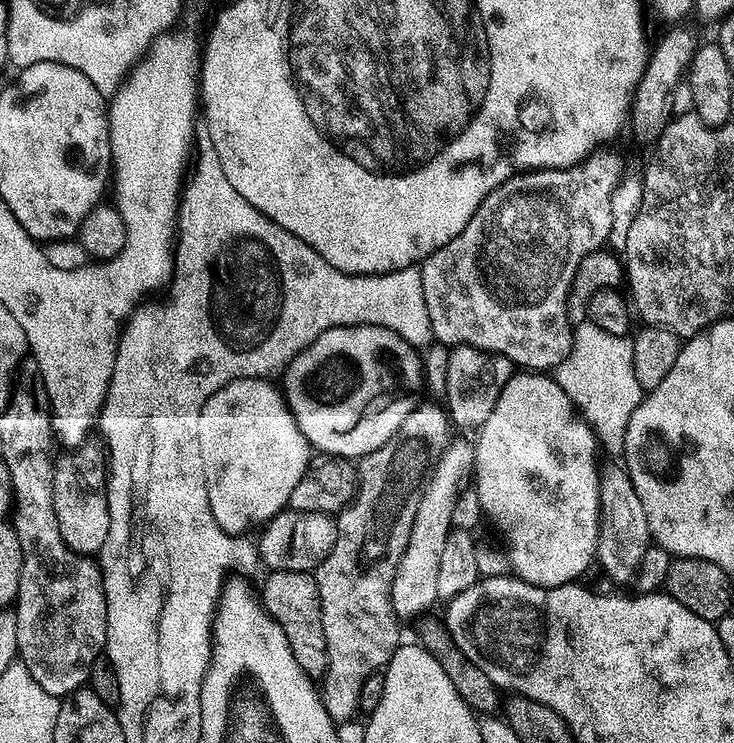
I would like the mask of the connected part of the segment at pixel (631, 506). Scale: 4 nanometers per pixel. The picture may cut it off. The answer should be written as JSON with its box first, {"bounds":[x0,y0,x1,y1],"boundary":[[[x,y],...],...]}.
{"bounds":[596,467,654,585],"boundary":[[[623,467],[605,471],[600,478],[600,545],[596,551],[598,564],[616,584],[630,585],[637,579],[648,547],[654,544],[652,531],[642,510],[642,498],[634,490],[634,482]]]}

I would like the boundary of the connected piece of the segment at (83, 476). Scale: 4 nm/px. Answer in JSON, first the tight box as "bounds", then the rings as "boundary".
{"bounds":[52,454,110,557],"boundary":[[[64,454],[68,456],[59,457],[58,463],[55,465],[52,473],[52,501],[54,502],[54,514],[58,518],[58,530],[62,530],[62,538],[66,542],[66,546],[70,546],[70,550],[74,550],[79,556],[91,557],[93,554],[99,553],[102,542],[106,542],[106,534],[110,534],[110,510],[108,509],[108,485],[106,483],[106,468],[96,456],[76,456],[80,454]]]}

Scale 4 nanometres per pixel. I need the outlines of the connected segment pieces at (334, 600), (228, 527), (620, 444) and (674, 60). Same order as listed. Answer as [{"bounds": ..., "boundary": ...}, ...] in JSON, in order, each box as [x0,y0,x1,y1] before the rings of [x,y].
[{"bounds":[314,402,454,722],"boundary":[[[420,402],[385,444],[378,446],[378,450],[359,457],[356,494],[335,517],[336,541],[330,554],[326,554],[322,563],[314,570],[328,647],[328,673],[322,681],[322,699],[332,720],[343,722],[357,715],[363,684],[369,675],[387,665],[392,653],[402,643],[401,625],[392,613],[394,574],[408,545],[410,530],[414,526],[414,514],[418,514],[418,502],[422,502],[424,491],[432,479],[432,472],[440,465],[453,436],[454,428],[447,411],[441,405],[439,408],[436,404]]]},{"bounds":[198,376,314,538],"boundary":[[[247,376],[241,380],[230,382],[226,386],[222,386],[222,390],[218,390],[206,402],[206,406],[202,406],[202,414],[198,414],[198,446],[202,450],[202,462],[204,463],[204,491],[206,498],[210,502],[210,510],[212,511],[212,522],[220,527],[220,531],[224,532],[230,538],[240,538],[251,528],[259,529],[277,516],[280,512],[288,508],[288,499],[290,494],[294,494],[294,486],[298,486],[298,482],[302,479],[302,474],[306,474],[309,462],[312,461],[314,449],[309,444],[308,439],[302,434],[302,430],[298,426],[298,422],[294,418],[294,414],[288,408],[288,404],[284,400],[284,393],[279,387],[272,385],[273,381],[268,378],[257,378]]]},{"bounds":[554,321,644,460],"boundary":[[[583,321],[573,333],[570,354],[554,370],[554,378],[591,425],[603,451],[605,448],[616,460],[623,459],[630,415],[644,397],[643,388],[634,374],[633,339],[608,334],[592,321]]]},{"bounds":[630,26,698,146],"boundary":[[[672,26],[669,28],[672,28],[669,30],[668,33],[665,34],[664,37],[661,38],[660,41],[655,41],[654,47],[651,49],[649,58],[648,58],[648,65],[646,66],[646,70],[642,74],[642,78],[638,82],[638,86],[636,87],[636,92],[632,96],[632,107],[630,109],[630,128],[632,124],[632,132],[634,135],[637,136],[640,140],[645,140],[646,143],[648,143],[648,146],[655,145],[656,139],[662,134],[662,130],[666,130],[666,126],[668,125],[669,119],[670,119],[670,109],[672,107],[672,91],[675,90],[675,87],[678,86],[680,81],[683,81],[685,79],[686,73],[689,71],[690,65],[692,63],[692,59],[694,58],[694,54],[696,53],[697,47],[698,47],[698,39],[696,40],[696,36],[694,33],[691,32],[688,28],[680,28],[684,26]]]}]

